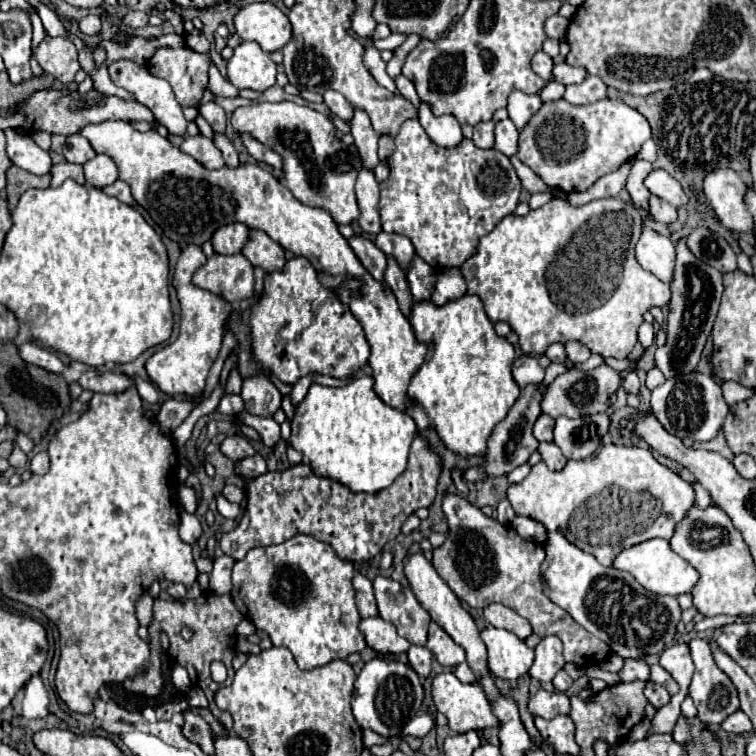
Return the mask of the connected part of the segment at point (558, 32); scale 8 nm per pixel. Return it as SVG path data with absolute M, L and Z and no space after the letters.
M555 14L555 16L545 20L545 34L551 40L563 40L565 32L567 32L567 26L569 26L569 20L559 16L559 14Z

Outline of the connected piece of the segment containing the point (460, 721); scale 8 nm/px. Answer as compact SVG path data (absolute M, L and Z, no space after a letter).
M441 672L433 678L433 704L437 712L447 716L449 728L455 732L497 726L483 688L477 682L459 682L453 672Z

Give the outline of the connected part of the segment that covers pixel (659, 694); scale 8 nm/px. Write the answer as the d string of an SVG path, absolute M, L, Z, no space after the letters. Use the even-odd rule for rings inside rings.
M647 682L647 686L645 686L645 698L651 702L651 706L655 708L655 710L659 710L659 708L663 708L665 704L669 704L669 700L671 700L671 696L669 696L669 692L661 686L661 684L655 684L655 682Z

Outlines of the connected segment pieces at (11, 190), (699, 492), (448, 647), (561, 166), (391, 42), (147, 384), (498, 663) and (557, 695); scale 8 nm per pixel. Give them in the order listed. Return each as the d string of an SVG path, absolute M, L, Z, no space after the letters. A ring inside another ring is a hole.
M11 166L7 170L7 202L9 202L9 210L15 210L15 206L19 204L19 198L25 190L29 188L49 188L51 184L51 174L45 176L35 176L19 166Z
M691 482L693 490L695 490L695 502L701 506L701 508L707 508L711 504L711 496L707 496L707 490L699 484L699 482Z
M431 622L429 626L429 638L427 638L427 644L425 644L435 660L441 664L441 666L457 666L461 662L465 662L465 650L453 642L453 638L443 630L439 628L435 622Z
M561 98L545 102L519 132L517 156L541 176L545 184L563 192L581 192L591 188L601 176L617 170L625 160L633 158L649 138L651 128L647 118L621 100L603 98L593 104L575 106Z
M393 32L389 38L385 40L373 40L373 46L379 48L379 50L397 50L403 42L405 42L405 34L399 34L399 32Z
M136 376L132 377L132 379L134 384L137 386L137 390L143 401L151 404L158 402L158 390L150 381L142 380Z
M487 626L481 638L489 652L489 670L507 680L515 680L529 672L533 664L533 650L509 630Z
M539 690L531 700L529 700L529 712L533 716L541 718L555 718L559 714L567 714L569 708L569 698L563 692L547 692Z

